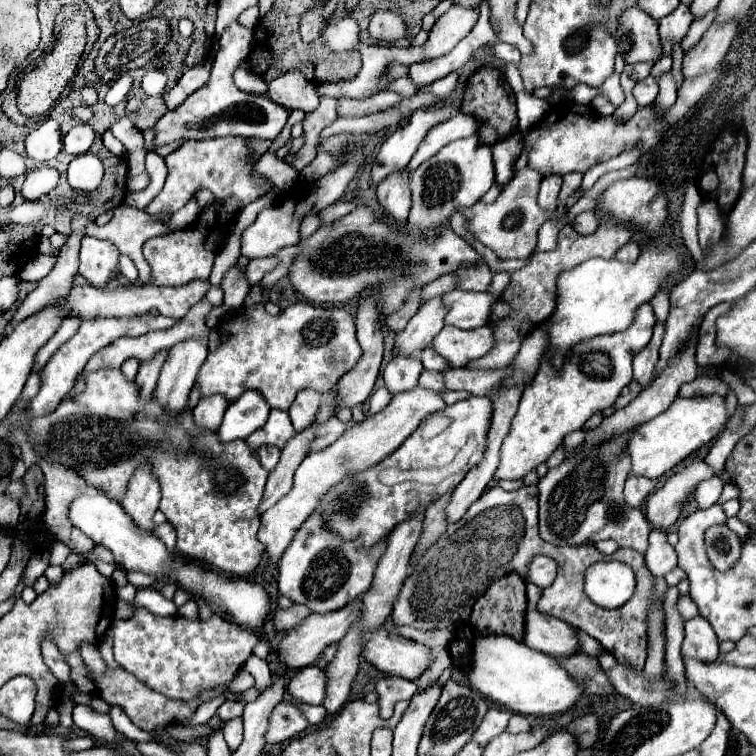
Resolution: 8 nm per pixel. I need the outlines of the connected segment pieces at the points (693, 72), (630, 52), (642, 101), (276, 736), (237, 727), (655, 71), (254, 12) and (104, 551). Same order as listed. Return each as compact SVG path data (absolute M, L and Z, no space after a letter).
M731 20L729 24L723 24L723 26L711 26L703 34L701 42L683 58L685 78L697 78L719 66L719 62L727 54L737 34L737 24L739 24L737 20Z
M639 6L627 8L617 18L615 38L621 38L623 56L627 64L649 62L661 56L657 20L653 20Z
M647 76L645 80L637 82L637 86L635 86L635 90L633 90L639 106L649 106L649 104L653 104L657 92L659 92L659 84L657 84L657 80L655 80L653 76Z
M283 700L273 708L273 712L269 716L269 728L265 732L265 742L269 742L269 744L285 742L287 738L303 732L307 726L309 726L309 722L299 712L299 706L291 704L289 700Z
M243 718L227 720L223 724L223 734L225 734L225 740L227 740L229 748L235 752L237 746L241 744L241 740L243 740Z
M662 56L653 66L651 75L657 78L658 76L670 71L672 63L673 60L671 56Z
M251 6L251 8L243 10L243 14L239 16L239 20L243 24L247 24L247 28L255 28L257 26L257 20L259 20L259 8L257 6Z
M96 546L91 552L89 552L87 559L90 562L101 560L104 562L115 563L115 559L111 551L103 546Z

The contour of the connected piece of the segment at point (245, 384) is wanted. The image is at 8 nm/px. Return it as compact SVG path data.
M295 302L287 306L277 318L267 314L263 304L255 304L249 310L233 310L219 324L219 344L209 352L197 374L197 388L201 396L221 394L227 402L237 400L247 390L257 390L265 396L271 408L287 410L295 400L295 394L305 388L317 392L331 392L341 374L349 372L361 356L361 348L355 338L353 316L345 308L321 308L307 302Z

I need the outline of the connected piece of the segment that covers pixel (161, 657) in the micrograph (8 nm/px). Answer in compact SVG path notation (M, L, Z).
M135 608L133 616L129 620L113 620L111 624L111 634L113 634L113 654L115 660L131 674L135 674L141 682L145 682L149 688L155 692L165 694L167 698L177 698L177 700L191 700L197 694L205 692L207 688L215 686L227 686L235 672L245 664L245 660L251 656L253 646L257 644L257 636L251 630L245 630L241 626L229 624L219 616L213 616L211 620L185 620L183 616L155 616L145 608Z

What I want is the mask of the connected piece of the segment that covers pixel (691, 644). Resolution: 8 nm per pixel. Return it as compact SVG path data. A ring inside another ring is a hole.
M695 616L685 622L685 640L683 640L681 654L685 658L695 658L705 664L717 660L719 640L703 616Z

